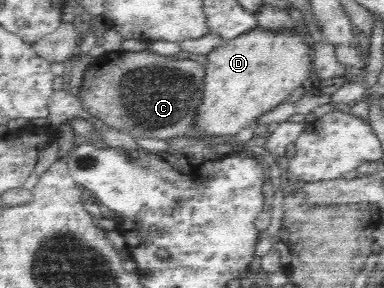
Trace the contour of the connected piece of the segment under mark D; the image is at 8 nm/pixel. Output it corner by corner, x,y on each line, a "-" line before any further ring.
257,26
211,50
205,65
203,100
194,120
197,136
227,136
247,126
256,128
255,122
265,112
282,105
308,78
313,67
309,47
296,30
277,33

